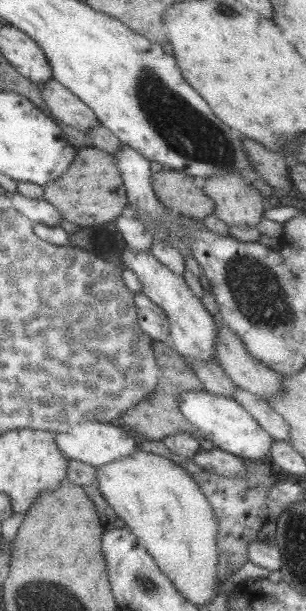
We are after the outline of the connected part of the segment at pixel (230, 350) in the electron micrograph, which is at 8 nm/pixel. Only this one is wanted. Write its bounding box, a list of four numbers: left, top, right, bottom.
[213,315,281,401]

